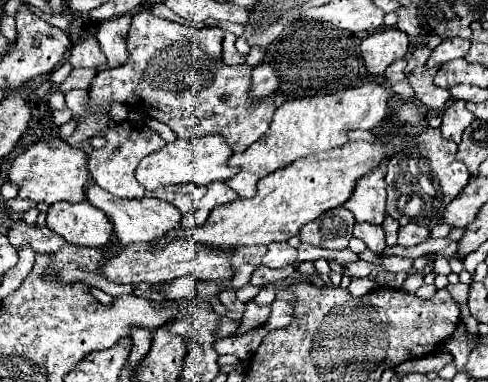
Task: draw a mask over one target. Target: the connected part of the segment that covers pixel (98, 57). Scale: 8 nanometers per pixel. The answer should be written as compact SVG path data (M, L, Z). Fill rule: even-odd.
M89 37L77 45L73 45L71 49L71 57L69 63L79 69L79 67L91 67L91 69L99 69L99 65L105 63L105 55L99 49L99 43L95 37Z

